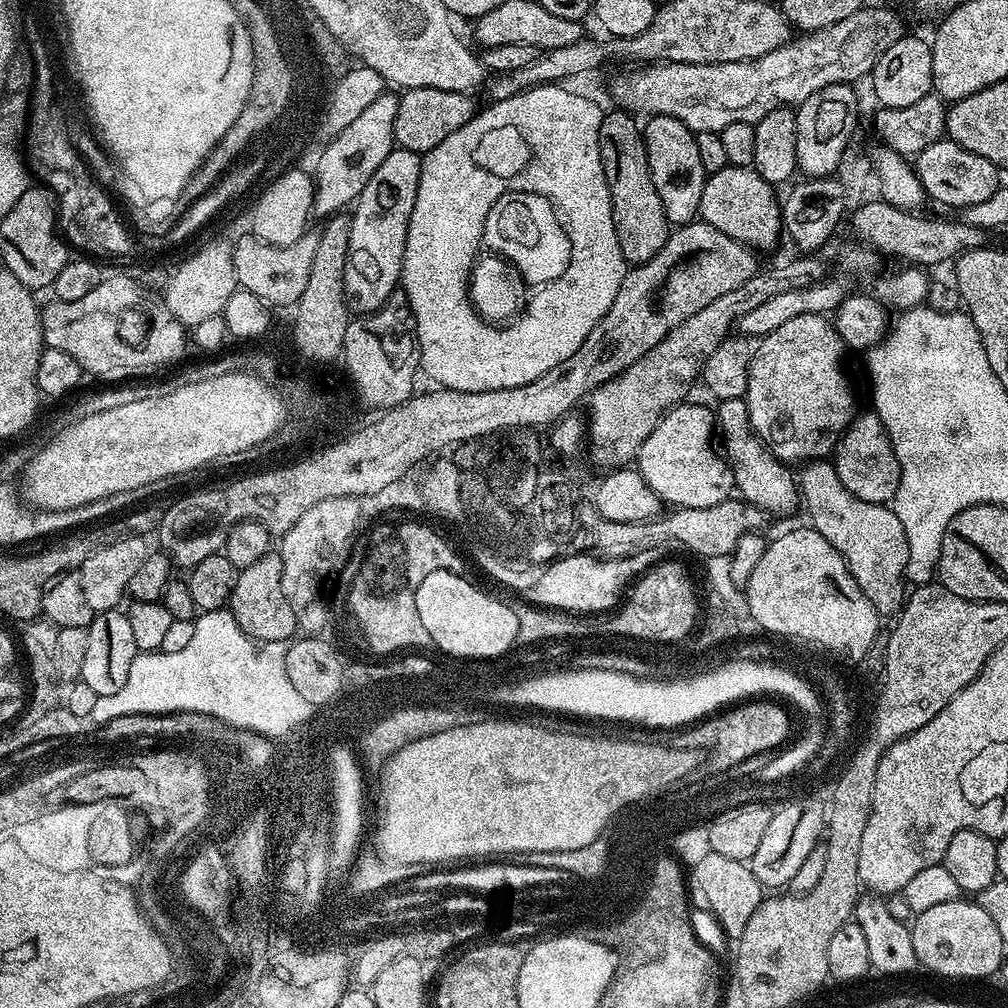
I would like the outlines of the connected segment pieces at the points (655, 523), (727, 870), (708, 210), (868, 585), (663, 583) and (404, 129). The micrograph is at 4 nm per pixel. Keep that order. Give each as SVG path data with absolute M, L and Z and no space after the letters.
M729 498L718 502L718 506L698 506L697 508L677 508L665 511L654 520L638 522L610 522L598 514L595 503L580 502L577 506L576 527L571 533L571 551L576 554L598 556L606 560L621 560L638 554L647 548L664 546L667 540L681 544L688 552L700 558L716 555L731 556L738 538L748 532L763 529L765 513L753 504L739 498Z
M709 852L702 862L690 868L686 883L691 907L709 912L720 923L721 930L732 938L738 938L746 930L746 924L760 909L760 902L766 896L765 889L758 878L754 878L751 867L745 861L722 858L722 854L713 852Z
M731 166L723 168L722 170L718 170L717 172L711 173L705 179L704 189L702 190L702 202L700 203L700 215L699 219L703 221L705 224L709 224L710 226L714 226L714 230L722 230L722 234L730 234L730 238L734 238L738 242L742 242L747 248L751 248L753 250L761 250L760 248L772 248L776 243L779 242L780 236L782 240L782 200L778 195L776 197L777 189L773 187L771 184L767 184L765 180L757 174L755 167L751 168L733 168Z
M827 459L811 461L799 469L798 487L803 511L808 511L811 527L816 529L846 562L848 573L858 582L862 594L881 618L899 613L906 599L904 571L908 561L906 530L898 522L898 514L888 504L862 502L854 498L836 473L835 463Z
M667 560L652 565L631 585L626 599L615 613L617 616L606 625L609 633L621 638L633 636L636 640L657 640L660 644L684 640L682 634L688 625L693 625L692 614L698 606L698 600L687 570L682 565Z
M409 88L399 93L398 114L394 117L394 138L399 147L421 154L434 150L438 142L450 138L454 130L462 130L466 122L476 116L478 103L475 95L454 90L433 88Z

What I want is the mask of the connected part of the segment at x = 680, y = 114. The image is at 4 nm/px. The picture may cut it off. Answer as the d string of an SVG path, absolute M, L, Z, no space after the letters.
M860 8L850 18L842 18L842 22L834 22L817 32L806 32L789 39L788 43L778 46L778 50L770 50L770 54L762 54L762 58L739 60L738 62L718 62L717 64L670 64L652 62L640 66L637 72L628 72L620 76L612 84L613 105L633 114L648 116L673 116L694 133L720 132L733 122L750 122L757 124L770 110L777 106L799 106L810 94L818 94L822 86L835 84L852 84L863 78L871 77L874 66L894 42L898 42L906 34L904 20L896 12L888 8Z

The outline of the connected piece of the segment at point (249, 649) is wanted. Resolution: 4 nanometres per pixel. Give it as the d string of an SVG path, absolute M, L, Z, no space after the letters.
M227 607L209 612L200 612L194 621L194 639L178 654L137 651L134 662L130 662L130 678L126 678L122 690L115 694L98 696L94 702L91 723L101 726L122 715L137 715L139 711L156 711L169 708L196 708L196 692L236 692L236 724L250 723L252 712L260 720L257 728L266 732L282 733L284 728L292 729L297 722L309 720L309 706L306 698L292 688L284 674L283 658L286 656L289 641L255 640L246 635L236 624L234 614Z

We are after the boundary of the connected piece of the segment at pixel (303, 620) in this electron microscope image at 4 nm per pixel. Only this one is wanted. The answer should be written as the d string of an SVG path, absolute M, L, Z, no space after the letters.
M343 496L342 498L330 498L326 502L318 502L294 526L290 526L288 532L283 533L278 551L282 558L282 586L290 606L296 611L296 627L304 634L320 634L328 624L328 604L320 597L320 591L324 588L324 579L331 574L335 568L344 564L344 559L349 559L354 548L354 541L360 527L360 504L361 501L354 496Z

